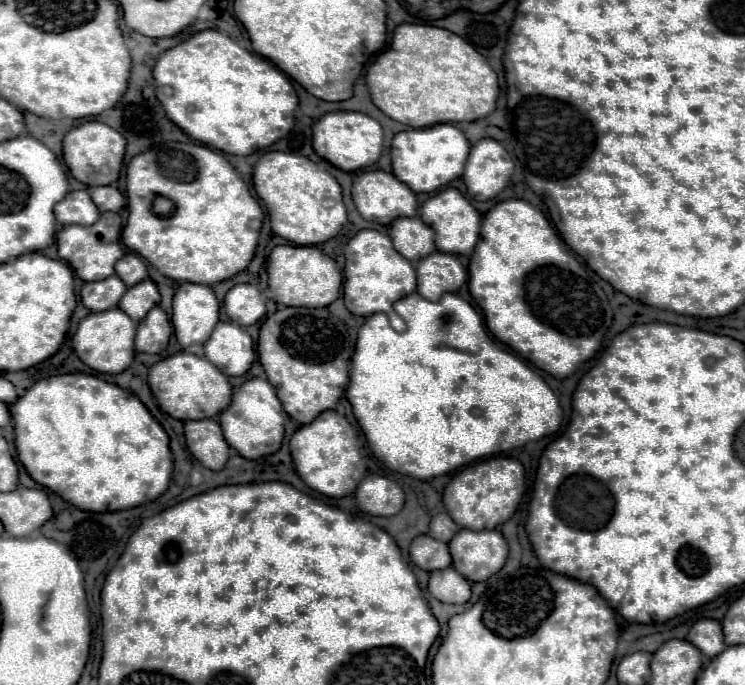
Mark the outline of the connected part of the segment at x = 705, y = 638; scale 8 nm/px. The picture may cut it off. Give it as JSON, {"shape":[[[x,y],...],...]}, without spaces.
{"shape":[[[708,618],[698,620],[698,622],[690,628],[686,640],[692,642],[692,644],[694,644],[704,656],[708,656],[708,658],[714,658],[716,654],[720,654],[720,652],[726,648],[720,622],[708,620]]]}

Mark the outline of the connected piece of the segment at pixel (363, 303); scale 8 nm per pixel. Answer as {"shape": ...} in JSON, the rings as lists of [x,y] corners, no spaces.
{"shape":[[[360,230],[348,244],[346,244],[346,266],[344,266],[344,306],[356,316],[370,316],[376,312],[386,312],[394,316],[392,304],[416,290],[416,274],[414,266],[402,258],[388,234],[378,230]]]}

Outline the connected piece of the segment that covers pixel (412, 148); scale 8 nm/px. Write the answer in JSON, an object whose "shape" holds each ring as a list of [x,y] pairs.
{"shape":[[[436,124],[420,130],[398,132],[392,140],[392,168],[396,178],[404,182],[412,192],[436,192],[438,188],[460,178],[464,172],[464,162],[470,152],[470,142],[464,132],[452,124]]]}

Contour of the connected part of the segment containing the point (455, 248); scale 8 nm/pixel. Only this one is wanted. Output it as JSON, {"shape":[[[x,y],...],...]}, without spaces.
{"shape":[[[446,188],[434,194],[430,200],[422,204],[420,218],[424,224],[428,224],[436,232],[436,248],[446,254],[456,256],[470,256],[476,242],[478,242],[478,230],[480,230],[480,214],[474,210],[474,206],[456,190]]]}

